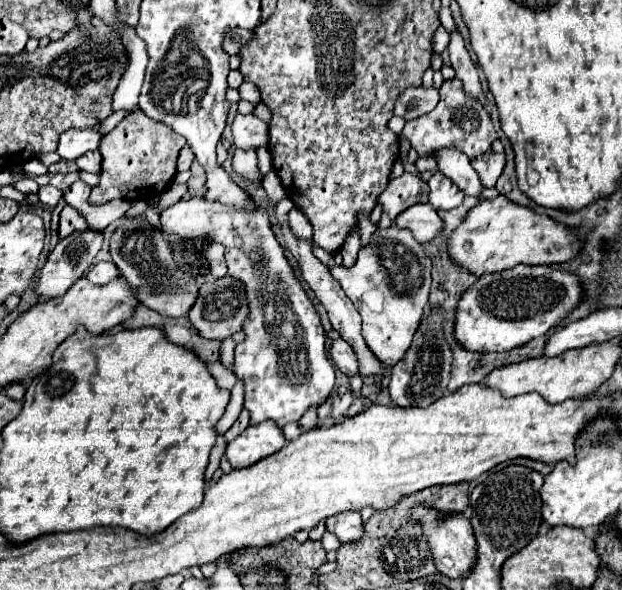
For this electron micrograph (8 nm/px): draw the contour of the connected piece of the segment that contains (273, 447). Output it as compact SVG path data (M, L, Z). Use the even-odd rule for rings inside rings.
M267 420L255 426L247 426L241 436L237 436L225 450L233 470L247 468L285 446L285 436L275 422Z

